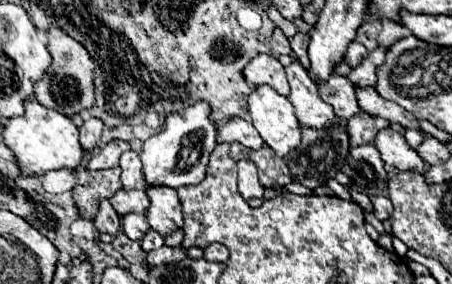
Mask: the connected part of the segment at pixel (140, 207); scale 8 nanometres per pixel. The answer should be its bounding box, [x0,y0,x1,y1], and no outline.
[109,188,149,216]

